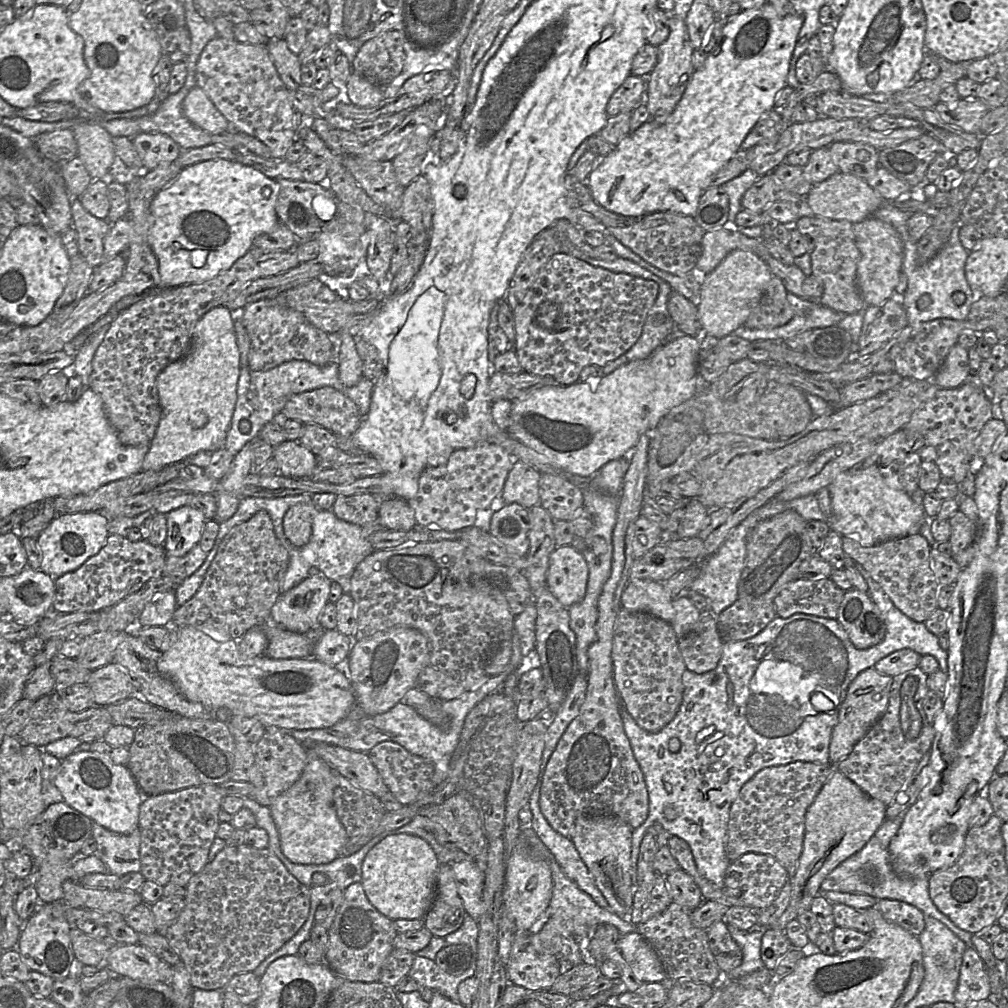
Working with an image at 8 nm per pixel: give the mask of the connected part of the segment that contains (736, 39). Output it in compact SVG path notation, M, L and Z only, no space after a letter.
M765 3L757 9L744 10L737 17L729 22L722 30L721 39L716 48L711 51L705 61L702 69L693 73L683 96L676 105L674 111L664 122L655 122L648 120L636 131L625 136L606 157L599 159L586 180L594 200L604 209L614 214L642 218L655 212L670 211L680 213L686 216L694 217L699 206L702 194L707 190L713 177L728 163L734 154L740 150L741 144L748 133L755 126L761 115L774 108L777 94L787 86L787 75L789 72L790 60L797 42L800 29L803 25L803 16L799 14L781 17L777 14L773 6Z

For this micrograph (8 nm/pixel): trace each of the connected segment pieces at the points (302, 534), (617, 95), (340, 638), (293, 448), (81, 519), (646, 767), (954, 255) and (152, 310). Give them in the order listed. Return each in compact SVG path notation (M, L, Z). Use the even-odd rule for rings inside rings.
M295 504L284 514L282 525L286 538L294 546L304 546L311 537L312 518L315 508L306 504Z
M630 75L610 97L606 106L608 118L622 112L632 112L640 103L645 102L646 84L644 77Z
M337 629L324 630L316 643L313 655L315 659L332 666L342 666L351 649L350 638Z
M284 441L273 449L278 474L287 478L309 478L318 468L317 457L299 441Z
M102 512L57 514L36 539L42 554L40 570L56 580L57 577L78 569L105 545L109 535L108 520L109 518Z
M854 563L855 568L860 572L867 583L867 593L873 602L878 606L884 616L886 624L886 635L882 642L867 649L858 649L850 641L848 634L836 619L822 618L808 614L794 614L789 618L775 618L757 635L741 641L723 642L721 658L715 669L697 674L689 670L685 670L682 674L682 683L684 686L683 700L675 717L660 731L648 732L642 729L636 721L631 717L629 712L621 708L620 716L623 723L624 732L629 740L633 755L637 761L643 774L644 782L648 792L648 816L641 826L632 831L631 861L630 875L633 884L637 885L637 860L640 851L641 841L648 832L648 828L654 823L660 823L663 828L671 835L675 835L683 839L690 847L698 872L707 880L715 884L717 887L724 887L723 879L725 871L731 861L726 855L726 834L728 830L728 822L730 817L730 808L737 798L742 786L748 782L757 772L766 767L786 765L795 761L812 762L816 764L828 764L829 762L829 744L834 726L838 722L838 711L842 705L848 687L855 677L862 671L872 668L875 664L888 656L889 654L901 649L911 649L918 654L931 655L935 657L939 663L940 670L947 673L948 671L948 652L943 650L939 645L939 638L928 631L925 623L911 620L903 614L885 594L880 585L873 580L870 574L858 563ZM671 738L677 738L680 741L680 748L677 752L671 752L668 749L668 742Z
M888 202L884 203L872 215L892 225L903 241L902 273L907 277L907 288L899 300L906 310L909 324L929 322L938 318L949 318L953 320L967 319L970 307L976 301L978 294L968 284L965 275L965 264L969 251L962 246L959 239L959 231L962 225L956 225L952 229L948 241L941 247L937 254L927 263L921 265L917 261L917 242L911 238L907 228L907 222L911 215ZM956 292L965 294L965 301L961 305L956 304L953 300L953 294ZM924 294L928 294L931 297L931 304L925 310L920 310L917 302Z
M252 247L228 271L213 279L174 288L151 288L149 289L151 292L144 300L122 311L110 324L103 342L94 355L89 385L102 399L106 417L115 428L120 442L127 446L150 445L162 415L156 378L166 366L188 352L194 327L205 313L215 307L226 306L252 281L276 276L299 265L294 249L270 252Z

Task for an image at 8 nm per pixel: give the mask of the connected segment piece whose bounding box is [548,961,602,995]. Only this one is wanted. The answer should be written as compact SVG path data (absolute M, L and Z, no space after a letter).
M582 961L570 969L564 969L548 991L560 994L577 994L578 991L602 976L599 963Z

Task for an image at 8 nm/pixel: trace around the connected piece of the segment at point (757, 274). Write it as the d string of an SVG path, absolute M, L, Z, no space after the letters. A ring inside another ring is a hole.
M734 250L709 274L702 277L697 304L703 334L718 339L744 326L760 302L773 274L767 263L751 251Z

